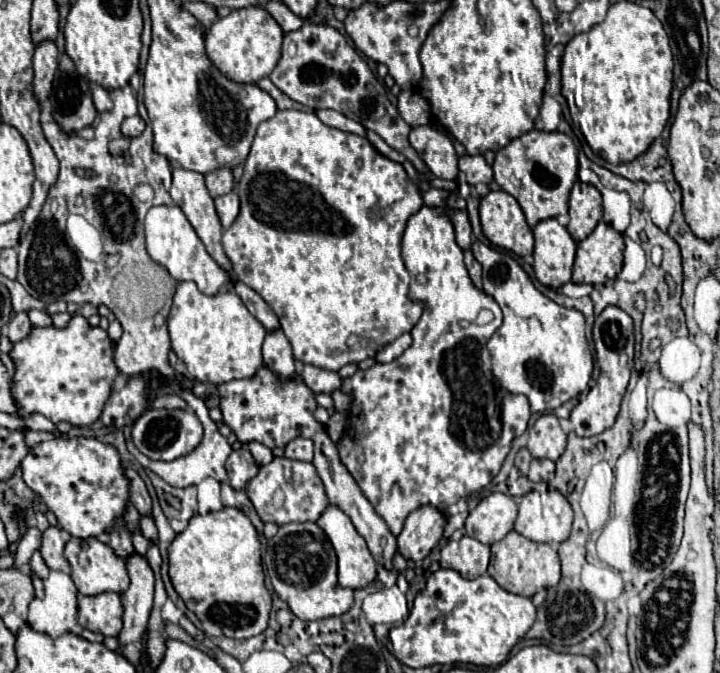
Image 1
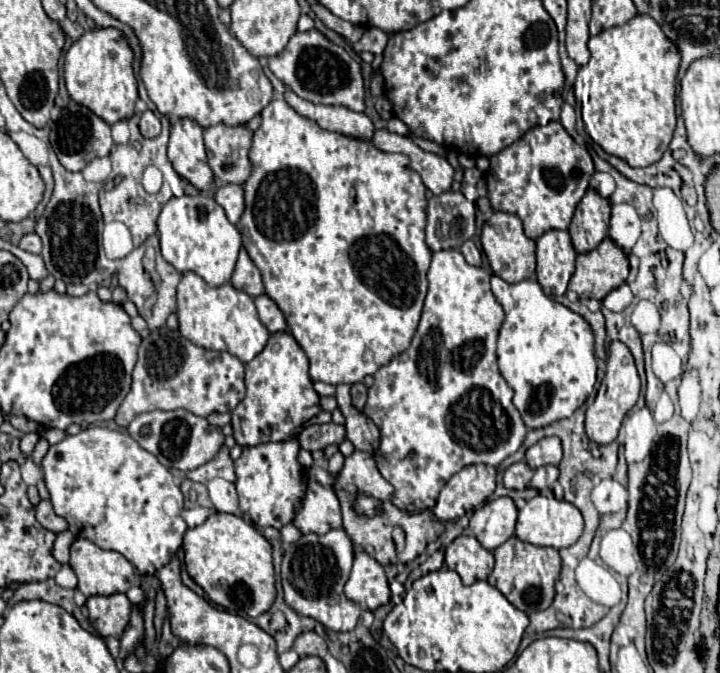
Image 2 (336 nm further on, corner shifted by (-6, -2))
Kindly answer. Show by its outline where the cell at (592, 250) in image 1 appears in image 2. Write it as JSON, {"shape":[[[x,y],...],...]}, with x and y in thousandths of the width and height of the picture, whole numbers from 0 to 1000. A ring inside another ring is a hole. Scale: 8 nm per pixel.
{"shape":[[[842,352],[825,373],[800,382],[800,403],[789,421],[789,432],[797,432],[806,444],[825,441],[836,447],[850,429],[869,418],[872,403],[869,376]]]}

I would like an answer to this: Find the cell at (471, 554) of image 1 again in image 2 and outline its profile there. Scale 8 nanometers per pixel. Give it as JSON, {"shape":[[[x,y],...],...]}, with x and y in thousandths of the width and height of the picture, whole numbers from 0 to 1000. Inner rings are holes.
{"shape":[[[639,795],[619,813],[619,840],[639,854],[644,869],[656,869],[678,860],[686,842],[686,825],[661,798]]]}

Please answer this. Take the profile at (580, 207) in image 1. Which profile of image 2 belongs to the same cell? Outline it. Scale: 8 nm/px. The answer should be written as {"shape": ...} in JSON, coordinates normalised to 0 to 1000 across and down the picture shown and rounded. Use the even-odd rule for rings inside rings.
{"shape":[[[825,281],[808,293],[792,331],[792,352],[800,376],[822,373],[844,349],[847,334],[847,305]]]}

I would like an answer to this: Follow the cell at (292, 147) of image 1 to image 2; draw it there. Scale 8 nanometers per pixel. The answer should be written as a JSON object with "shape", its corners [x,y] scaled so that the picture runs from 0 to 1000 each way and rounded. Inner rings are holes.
{"shape":[[[381,144],[367,162],[364,162],[364,186],[353,198],[350,221],[347,221],[347,239],[350,239],[350,257],[339,272],[339,290],[342,290],[342,314],[336,325],[331,328],[331,343],[336,346],[336,364],[342,367],[347,385],[361,400],[367,426],[372,441],[383,447],[389,462],[397,471],[400,489],[414,507],[414,513],[422,519],[422,525],[431,533],[431,563],[433,566],[453,566],[458,572],[472,569],[503,569],[508,557],[519,557],[531,542],[542,539],[550,527],[556,527],[572,507],[583,465],[586,450],[592,441],[592,403],[597,394],[597,370],[589,358],[589,340],[592,340],[592,278],[578,254],[564,251],[567,236],[561,230],[542,230],[525,224],[517,210],[500,210],[489,207],[472,198],[453,195],[442,189],[442,183],[414,171],[392,144]]]}

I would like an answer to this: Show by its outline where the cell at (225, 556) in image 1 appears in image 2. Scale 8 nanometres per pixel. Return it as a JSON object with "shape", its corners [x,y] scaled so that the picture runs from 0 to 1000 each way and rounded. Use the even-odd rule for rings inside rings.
{"shape":[[[294,762],[281,780],[261,786],[256,795],[256,834],[264,857],[306,902],[336,917],[358,917],[372,908],[383,887],[383,857],[378,840],[378,810],[336,768],[319,762]]]}

